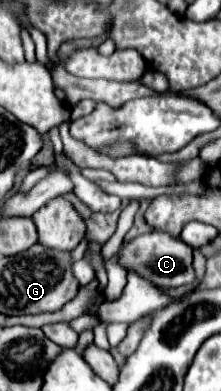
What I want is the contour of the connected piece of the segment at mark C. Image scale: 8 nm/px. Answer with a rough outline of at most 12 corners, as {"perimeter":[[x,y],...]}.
{"perimeter":[[166,232],[120,248],[120,264],[154,286],[196,280],[192,248]]}

